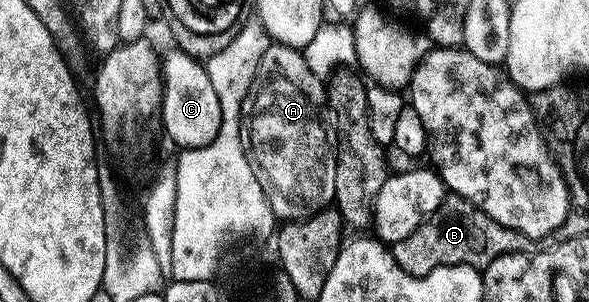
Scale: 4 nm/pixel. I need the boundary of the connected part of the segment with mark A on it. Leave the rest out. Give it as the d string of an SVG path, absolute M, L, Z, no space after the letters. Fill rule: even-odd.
M269 43L269 48L259 53L256 61L256 72L250 76L246 84L244 100L240 104L240 142L244 146L244 157L250 162L258 182L268 199L273 214L281 221L302 220L305 216L310 216L314 212L319 212L325 207L324 191L327 193L330 188L330 132L324 129L324 120L320 117L326 108L326 84L321 77L317 76L314 70L310 70L308 63L304 61L303 51L291 48L288 44Z

